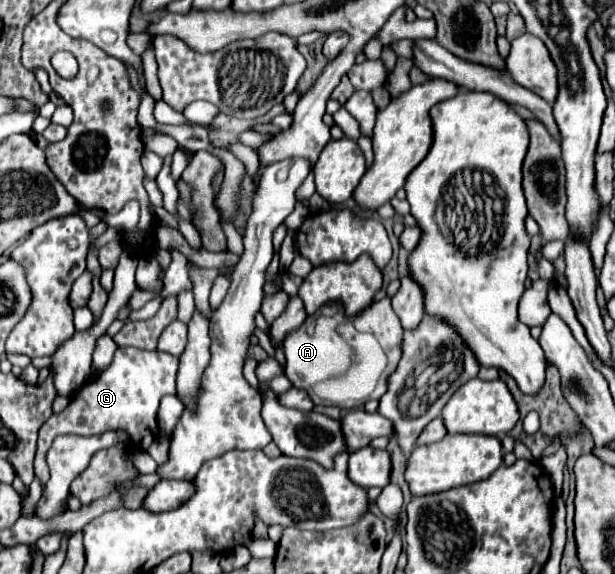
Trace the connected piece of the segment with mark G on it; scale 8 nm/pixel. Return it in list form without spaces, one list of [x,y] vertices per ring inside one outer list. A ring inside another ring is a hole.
[[[117,348],[113,362],[97,376],[89,378],[69,400],[69,406],[53,414],[39,430],[37,452],[35,452],[35,476],[41,486],[49,480],[49,467],[46,462],[47,450],[51,440],[61,434],[77,434],[77,436],[95,436],[109,430],[123,430],[131,444],[147,452],[151,442],[155,440],[157,428],[157,410],[159,402],[167,394],[175,394],[175,376],[177,376],[179,358],[167,352],[147,352],[137,348]]]

